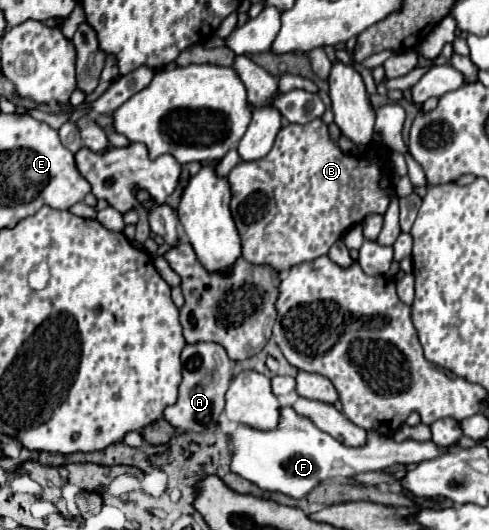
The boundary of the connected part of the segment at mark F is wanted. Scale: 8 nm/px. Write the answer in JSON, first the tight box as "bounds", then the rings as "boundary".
{"bounds":[231,408,451,498],"boundary":[[[281,408],[281,422],[277,430],[261,432],[247,426],[239,426],[231,434],[233,444],[233,460],[231,470],[245,480],[257,484],[261,490],[283,492],[293,498],[307,496],[317,484],[325,480],[345,480],[353,474],[383,470],[393,464],[419,464],[425,460],[433,460],[441,454],[451,452],[451,448],[437,446],[435,442],[413,442],[405,440],[397,444],[393,438],[377,434],[375,430],[367,432],[365,446],[349,448],[337,442],[333,436],[321,432],[309,418],[295,414],[293,408]]]}

